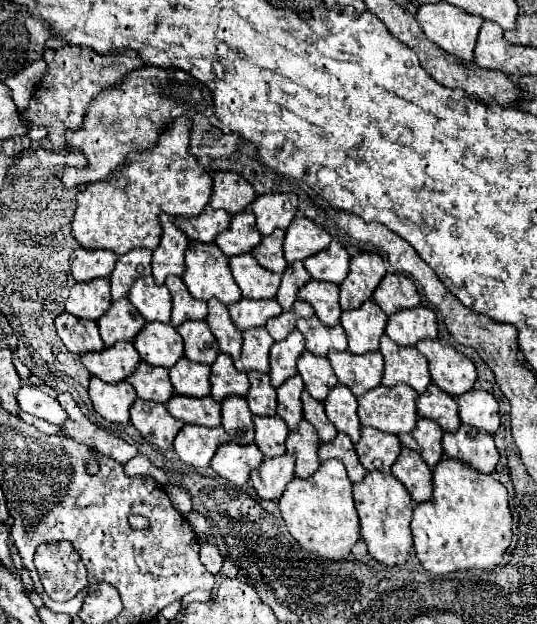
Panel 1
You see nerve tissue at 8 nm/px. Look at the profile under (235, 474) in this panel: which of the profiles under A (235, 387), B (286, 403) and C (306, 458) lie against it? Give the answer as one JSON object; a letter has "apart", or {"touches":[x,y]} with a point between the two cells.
{"A":"apart","B":"apart","C":"apart"}

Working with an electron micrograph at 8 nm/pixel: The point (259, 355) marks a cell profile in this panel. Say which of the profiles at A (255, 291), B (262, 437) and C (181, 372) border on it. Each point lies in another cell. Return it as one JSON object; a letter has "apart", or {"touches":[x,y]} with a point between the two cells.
{"A":"apart","B":"apart","C":"apart"}

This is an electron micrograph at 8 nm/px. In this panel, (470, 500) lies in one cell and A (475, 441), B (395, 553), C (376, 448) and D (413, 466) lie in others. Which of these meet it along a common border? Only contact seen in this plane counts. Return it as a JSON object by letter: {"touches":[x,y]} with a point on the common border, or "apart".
{"A":{"touches":[469,465]},"B":{"touches":[410,525]},"C":"apart","D":{"touches":[432,489]}}

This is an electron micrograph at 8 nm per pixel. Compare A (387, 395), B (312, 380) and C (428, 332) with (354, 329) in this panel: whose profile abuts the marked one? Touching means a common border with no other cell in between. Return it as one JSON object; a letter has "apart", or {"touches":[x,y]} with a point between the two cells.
{"A":"apart","B":"apart","C":{"touches":[386,325]}}

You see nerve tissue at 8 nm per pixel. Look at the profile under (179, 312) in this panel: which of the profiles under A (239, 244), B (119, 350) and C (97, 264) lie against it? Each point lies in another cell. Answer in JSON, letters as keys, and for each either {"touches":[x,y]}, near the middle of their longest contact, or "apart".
{"A":"apart","B":"apart","C":"apart"}

